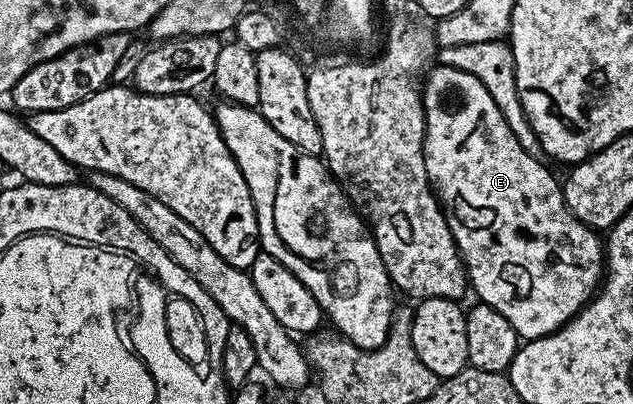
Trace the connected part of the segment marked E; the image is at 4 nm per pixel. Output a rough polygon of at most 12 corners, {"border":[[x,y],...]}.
{"border":[[473,73],[421,88],[427,177],[472,292],[520,340],[605,278]]}

